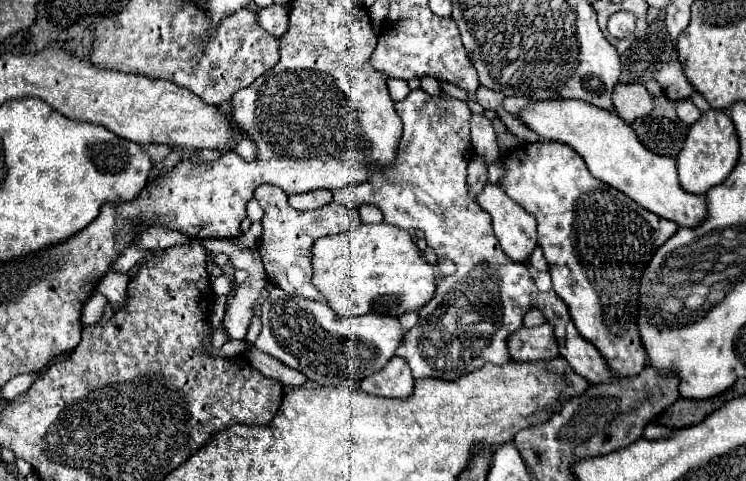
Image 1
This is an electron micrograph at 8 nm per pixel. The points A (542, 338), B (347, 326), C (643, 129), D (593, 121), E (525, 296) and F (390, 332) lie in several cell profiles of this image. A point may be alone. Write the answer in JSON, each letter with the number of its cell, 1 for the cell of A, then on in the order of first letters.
{"A":1,"B":2,"C":3,"D":4,"E":5,"F":2}

